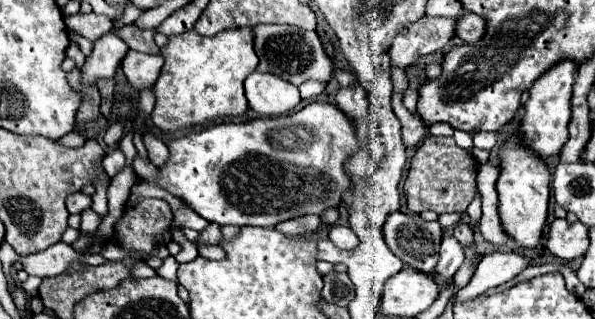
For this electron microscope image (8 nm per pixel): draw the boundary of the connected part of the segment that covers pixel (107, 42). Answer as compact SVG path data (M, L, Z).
M112 33L102 35L100 41L94 43L94 51L82 67L84 83L96 83L96 79L100 77L114 77L126 53L128 53L128 45L120 37Z

